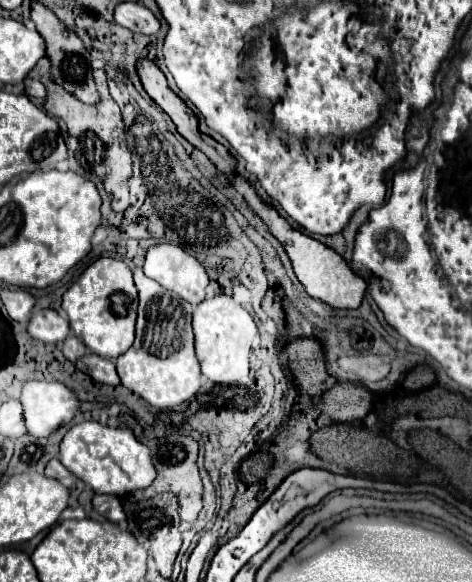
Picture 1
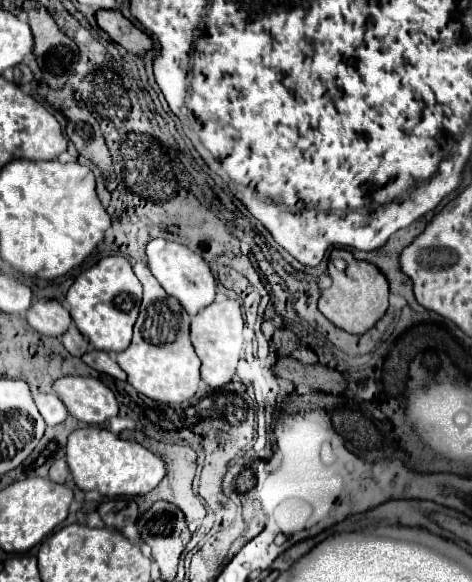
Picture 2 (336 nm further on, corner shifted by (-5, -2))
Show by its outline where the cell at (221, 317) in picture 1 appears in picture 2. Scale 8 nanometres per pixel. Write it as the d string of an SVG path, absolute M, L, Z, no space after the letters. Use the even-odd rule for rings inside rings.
M235 300L215 302L191 318L191 342L201 358L201 378L211 388L221 388L235 376L239 354L243 350L243 316Z

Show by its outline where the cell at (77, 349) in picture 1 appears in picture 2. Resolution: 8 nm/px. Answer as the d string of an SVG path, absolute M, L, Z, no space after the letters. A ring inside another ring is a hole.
M75 324L69 326L69 330L63 334L61 342L63 342L63 346L65 346L73 356L81 356L83 352L87 352L87 350L91 348L89 340L87 340L79 330L77 330Z

